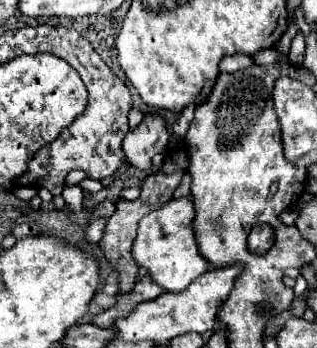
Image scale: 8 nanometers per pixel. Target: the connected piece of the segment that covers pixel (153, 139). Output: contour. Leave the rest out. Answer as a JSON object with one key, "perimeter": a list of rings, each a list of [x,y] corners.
{"perimeter":[[[147,113],[145,119],[131,129],[123,139],[123,151],[131,165],[137,169],[151,169],[151,157],[163,153],[169,143],[169,131],[161,115]]]}

